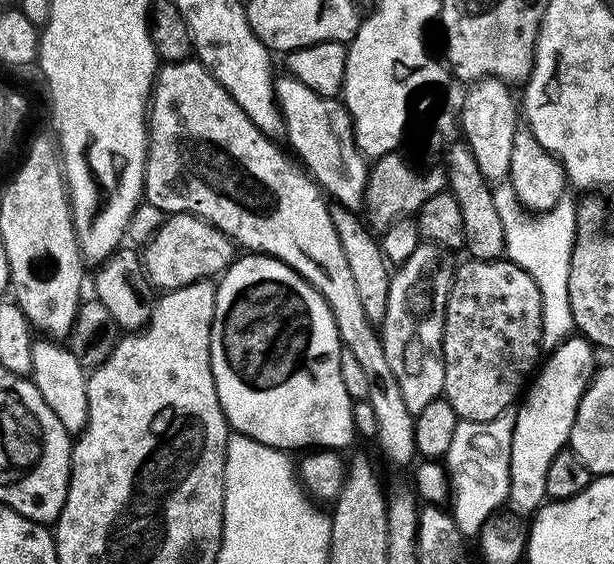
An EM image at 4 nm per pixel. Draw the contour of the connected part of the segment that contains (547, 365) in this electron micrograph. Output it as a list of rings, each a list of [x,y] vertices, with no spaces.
[[[579,334],[563,340],[557,348],[547,353],[546,359],[539,365],[526,392],[528,401],[515,409],[508,500],[520,512],[535,513],[545,503],[546,473],[550,471],[550,462],[554,462],[556,455],[569,447],[568,439],[574,426],[578,402],[598,367],[595,354],[593,345]]]

